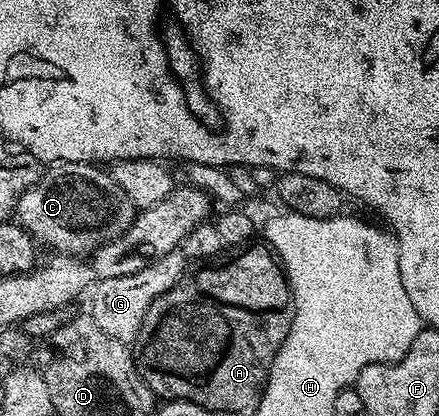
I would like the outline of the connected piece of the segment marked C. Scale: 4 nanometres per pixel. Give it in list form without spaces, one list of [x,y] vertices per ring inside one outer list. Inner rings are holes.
[[[65,160],[48,168],[32,188],[21,194],[17,209],[18,223],[40,245],[48,244],[56,253],[83,258],[96,252],[100,244],[117,238],[135,221],[135,205],[113,182],[110,171],[102,172],[98,163]]]

